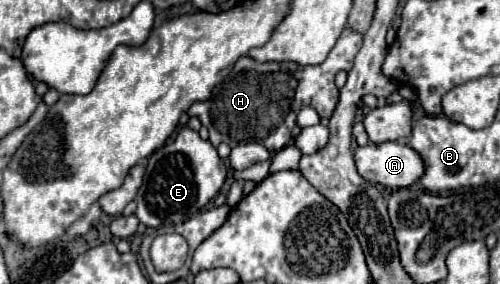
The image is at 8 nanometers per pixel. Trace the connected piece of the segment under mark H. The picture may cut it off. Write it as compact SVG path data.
M238 72L226 78L206 102L196 102L188 114L200 118L200 122L210 130L210 142L214 146L226 142L234 148L246 142L264 142L288 116L296 86L296 78L286 72Z

